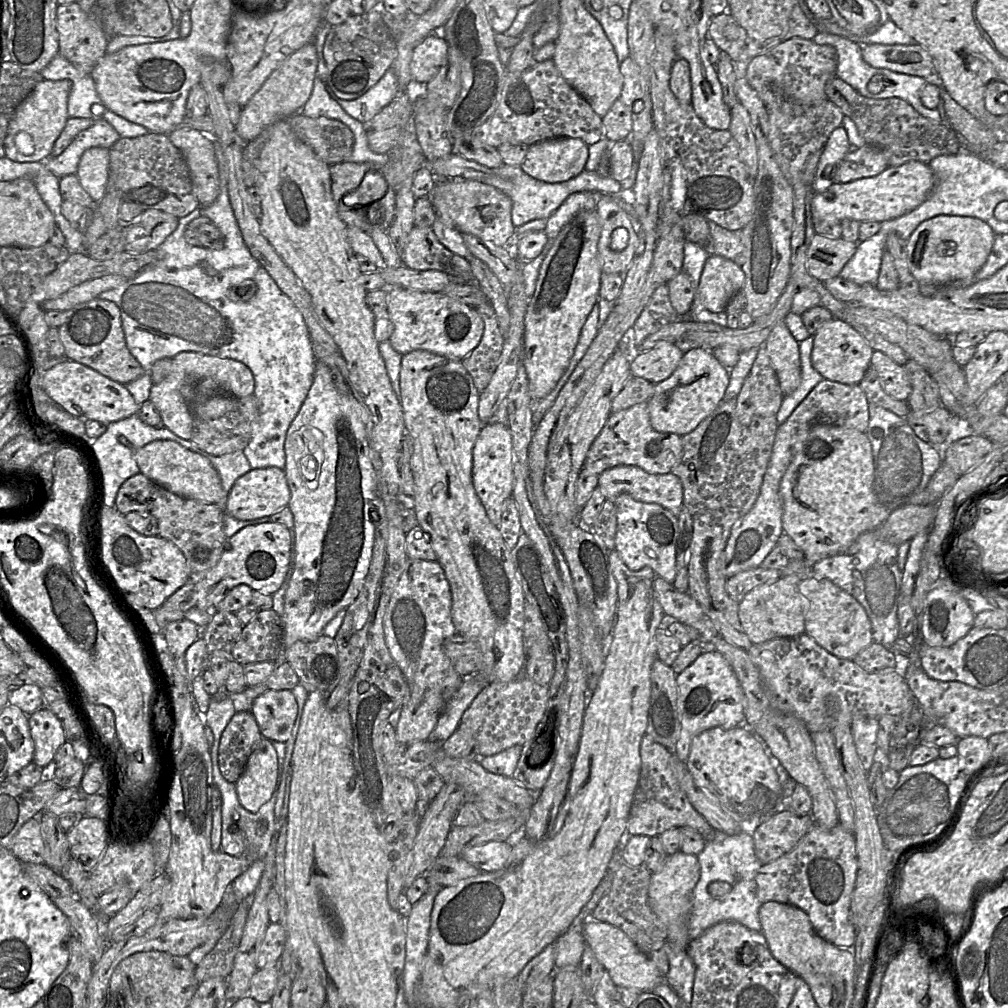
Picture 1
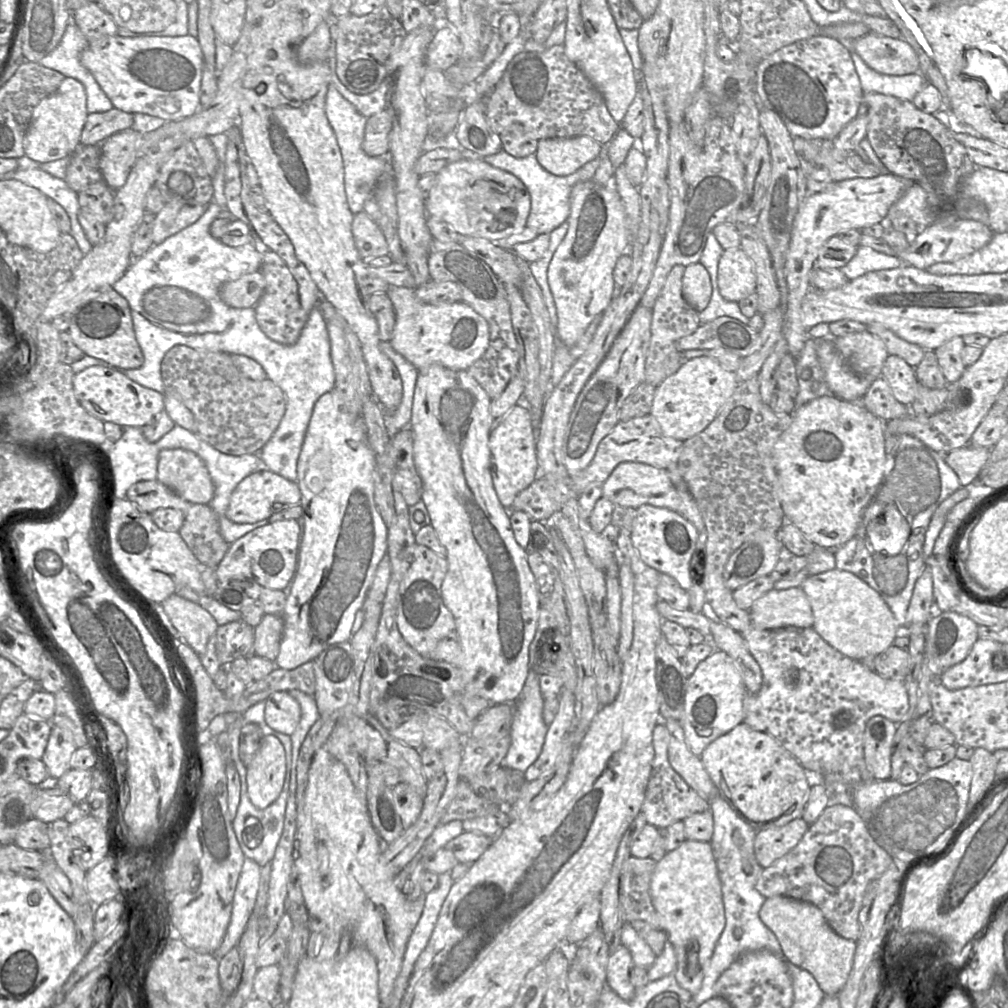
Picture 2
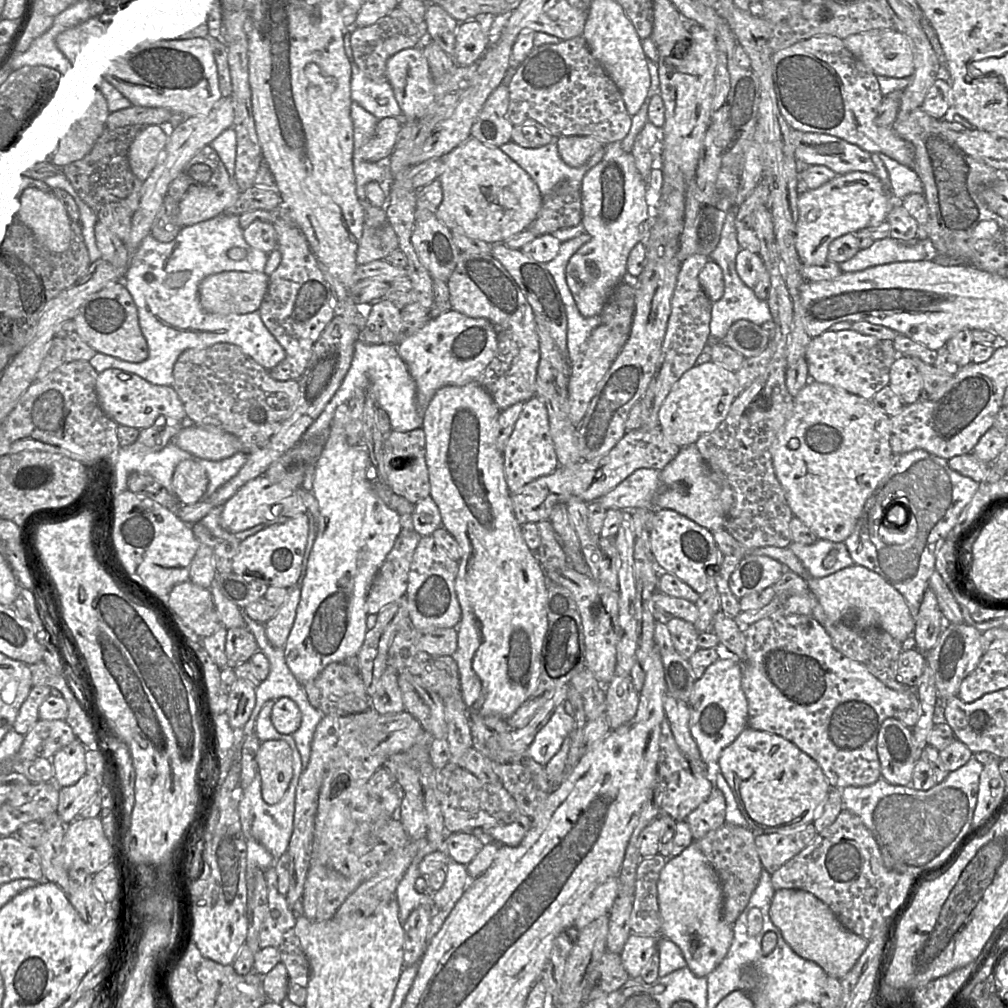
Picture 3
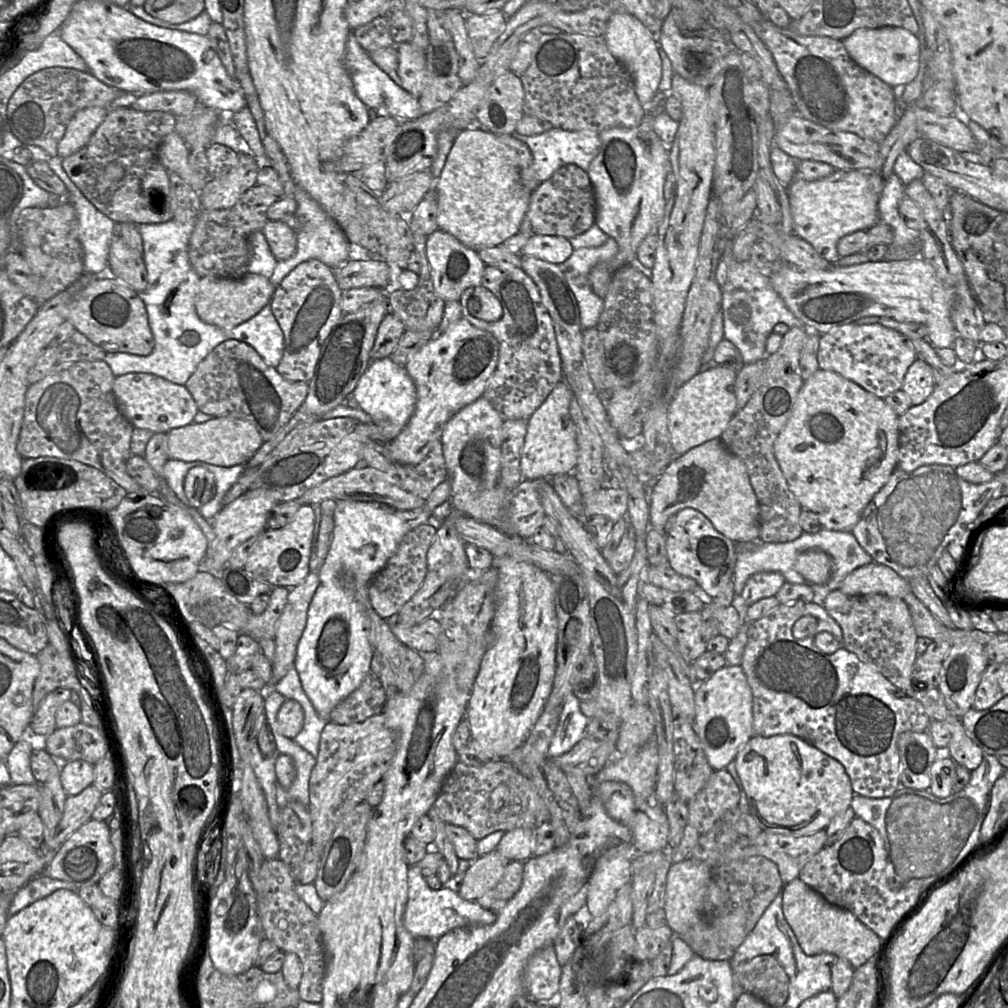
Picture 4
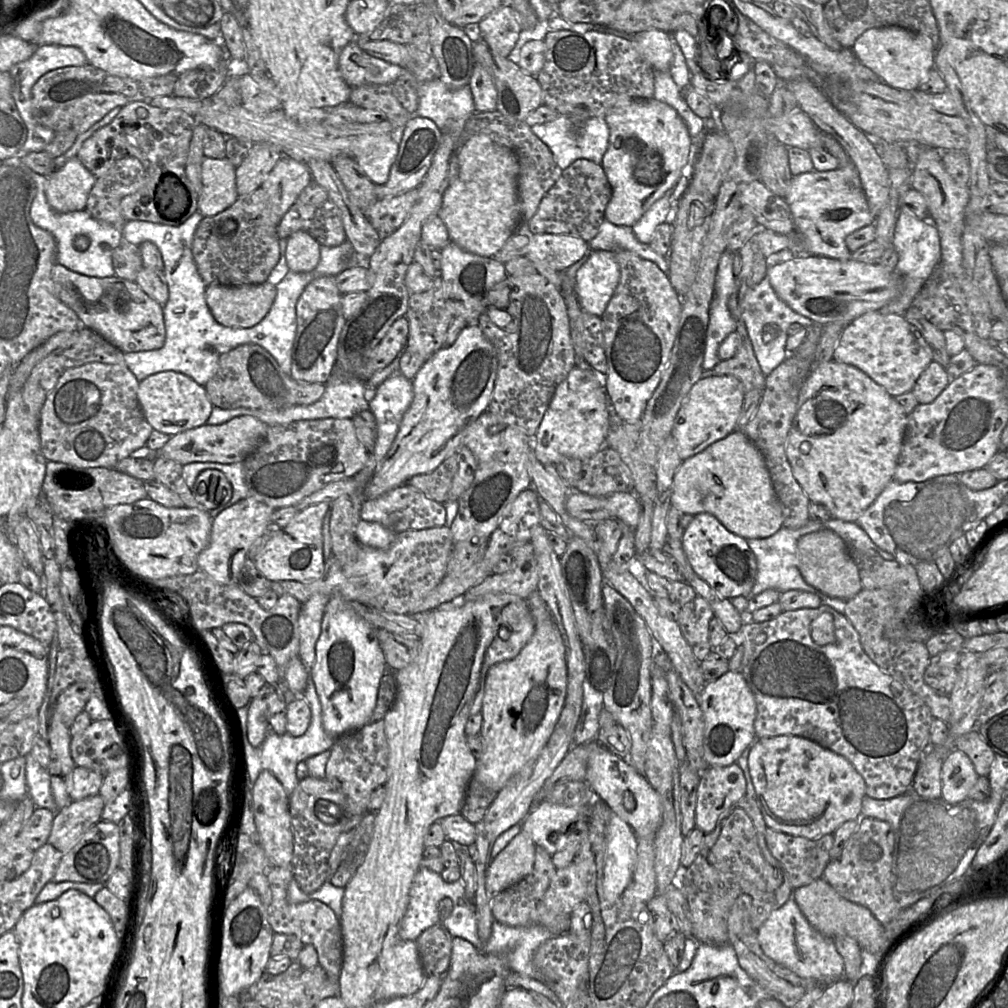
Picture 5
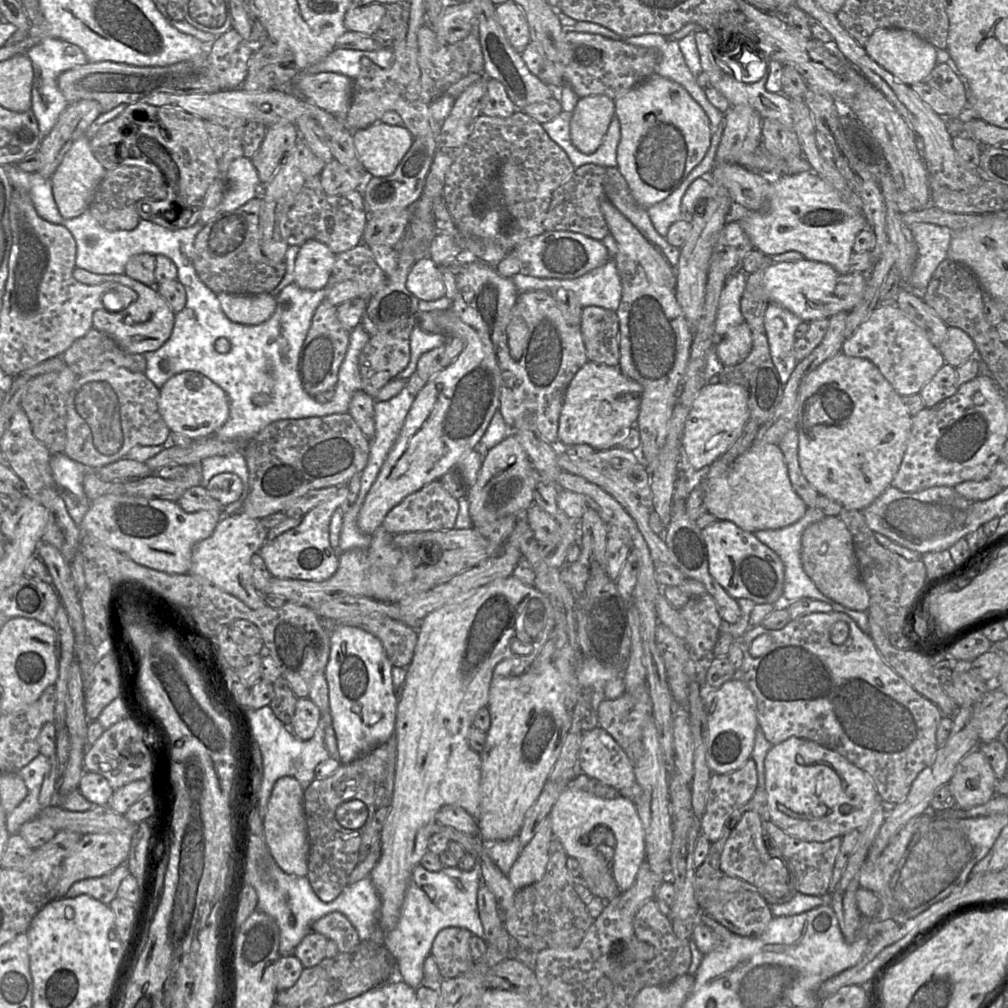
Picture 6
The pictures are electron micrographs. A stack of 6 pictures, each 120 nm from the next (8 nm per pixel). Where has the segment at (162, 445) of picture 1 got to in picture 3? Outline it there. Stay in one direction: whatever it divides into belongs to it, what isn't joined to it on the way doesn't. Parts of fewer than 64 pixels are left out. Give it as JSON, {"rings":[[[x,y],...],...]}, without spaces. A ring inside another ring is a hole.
{"rings":[[[183,460],[172,477],[172,493],[181,505],[190,505],[204,499],[209,479],[205,469],[193,460]]]}

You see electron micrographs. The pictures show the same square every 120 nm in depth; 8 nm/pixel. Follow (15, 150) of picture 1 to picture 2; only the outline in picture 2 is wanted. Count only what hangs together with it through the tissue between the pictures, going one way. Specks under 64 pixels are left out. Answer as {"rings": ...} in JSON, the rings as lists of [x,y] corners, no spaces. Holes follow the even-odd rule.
{"rings":[[[66,77],[53,95],[35,107],[24,139],[25,157],[34,162],[46,163],[73,155],[81,146],[81,133],[88,116],[86,102],[82,83]]]}

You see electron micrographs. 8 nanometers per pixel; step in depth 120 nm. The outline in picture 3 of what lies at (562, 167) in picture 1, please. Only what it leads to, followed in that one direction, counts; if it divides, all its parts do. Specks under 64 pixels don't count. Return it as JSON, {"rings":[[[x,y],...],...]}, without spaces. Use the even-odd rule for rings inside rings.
{"rings":[[[571,136],[556,139],[561,159],[570,167],[580,167],[598,150],[603,143],[593,137]]]}

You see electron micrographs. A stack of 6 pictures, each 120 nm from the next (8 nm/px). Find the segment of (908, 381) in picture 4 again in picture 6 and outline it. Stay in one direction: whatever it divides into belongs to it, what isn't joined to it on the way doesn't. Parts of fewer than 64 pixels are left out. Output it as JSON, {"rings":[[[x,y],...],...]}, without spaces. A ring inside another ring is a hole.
{"rings":[[[945,363],[935,376],[923,386],[920,395],[926,407],[933,407],[953,396],[959,388],[956,368]]]}

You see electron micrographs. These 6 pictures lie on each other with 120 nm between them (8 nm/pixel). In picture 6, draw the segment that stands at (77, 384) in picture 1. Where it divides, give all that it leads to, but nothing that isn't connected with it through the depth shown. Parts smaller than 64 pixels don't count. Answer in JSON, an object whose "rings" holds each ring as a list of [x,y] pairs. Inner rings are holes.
{"rings":[[[184,371],[172,376],[160,388],[159,412],[171,432],[193,440],[212,436],[229,418],[226,392],[211,379],[197,371]]]}

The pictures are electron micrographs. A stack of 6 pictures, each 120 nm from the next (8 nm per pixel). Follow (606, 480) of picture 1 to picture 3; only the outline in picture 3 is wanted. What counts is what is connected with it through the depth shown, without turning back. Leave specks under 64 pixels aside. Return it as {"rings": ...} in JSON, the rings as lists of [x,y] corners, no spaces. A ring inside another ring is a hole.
{"rings":[[[638,469],[597,499],[604,510],[630,510],[651,507],[660,488],[660,472],[654,469]]]}

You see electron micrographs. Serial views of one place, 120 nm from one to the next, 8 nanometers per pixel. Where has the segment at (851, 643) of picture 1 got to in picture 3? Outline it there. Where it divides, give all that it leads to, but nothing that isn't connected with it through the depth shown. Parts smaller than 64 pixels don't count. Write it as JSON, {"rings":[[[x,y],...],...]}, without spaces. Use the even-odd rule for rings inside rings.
{"rings":[[[725,530],[711,531],[715,543],[724,555],[744,557],[746,555],[764,555],[780,562],[785,569],[791,570],[803,578],[808,591],[823,607],[827,617],[832,620],[843,620],[852,617],[853,623],[862,628],[879,628],[899,642],[903,642],[914,631],[914,616],[903,596],[889,585],[880,575],[860,565],[843,568],[823,578],[808,575],[800,560],[789,548],[756,547],[746,548]]]}

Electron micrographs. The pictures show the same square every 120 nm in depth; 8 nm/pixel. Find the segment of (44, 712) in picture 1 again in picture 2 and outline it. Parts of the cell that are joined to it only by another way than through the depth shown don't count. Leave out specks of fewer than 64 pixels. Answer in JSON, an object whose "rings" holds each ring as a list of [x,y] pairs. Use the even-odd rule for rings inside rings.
{"rings":[[[53,725],[41,758],[50,777],[58,779],[71,768],[70,759],[76,749],[71,732],[66,728]]]}

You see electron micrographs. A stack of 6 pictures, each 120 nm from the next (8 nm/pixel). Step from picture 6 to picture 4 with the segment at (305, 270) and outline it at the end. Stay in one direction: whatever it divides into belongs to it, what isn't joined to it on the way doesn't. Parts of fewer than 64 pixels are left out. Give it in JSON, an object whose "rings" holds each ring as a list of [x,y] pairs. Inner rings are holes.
{"rings":[[[268,221],[263,233],[273,256],[278,260],[291,258],[297,247],[297,232],[284,222]]]}

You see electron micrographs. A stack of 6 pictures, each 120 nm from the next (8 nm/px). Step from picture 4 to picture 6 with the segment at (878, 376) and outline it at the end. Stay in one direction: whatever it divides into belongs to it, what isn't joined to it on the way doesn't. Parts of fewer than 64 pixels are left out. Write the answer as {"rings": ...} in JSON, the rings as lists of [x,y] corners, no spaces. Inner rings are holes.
{"rings":[[[879,305],[875,308],[869,317],[845,340],[841,352],[847,356],[870,360],[902,397],[919,394],[923,386],[946,363],[940,349],[930,342],[926,334],[897,305]]]}

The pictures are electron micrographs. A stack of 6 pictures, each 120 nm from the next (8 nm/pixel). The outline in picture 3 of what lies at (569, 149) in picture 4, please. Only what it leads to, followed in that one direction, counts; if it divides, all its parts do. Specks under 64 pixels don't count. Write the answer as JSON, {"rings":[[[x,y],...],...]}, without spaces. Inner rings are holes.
{"rings":[[[556,139],[538,148],[524,148],[513,141],[499,147],[531,177],[542,196],[547,195],[561,180],[581,182],[585,173],[598,164],[604,155],[602,148],[582,166],[570,167],[561,159]]]}

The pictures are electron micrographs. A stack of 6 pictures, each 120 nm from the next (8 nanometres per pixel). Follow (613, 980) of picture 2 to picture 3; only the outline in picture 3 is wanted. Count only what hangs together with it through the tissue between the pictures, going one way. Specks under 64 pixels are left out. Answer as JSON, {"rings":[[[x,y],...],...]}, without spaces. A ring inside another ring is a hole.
{"rings":[[[631,934],[621,950],[620,958],[630,978],[639,978],[642,970],[657,951],[657,936]]]}

